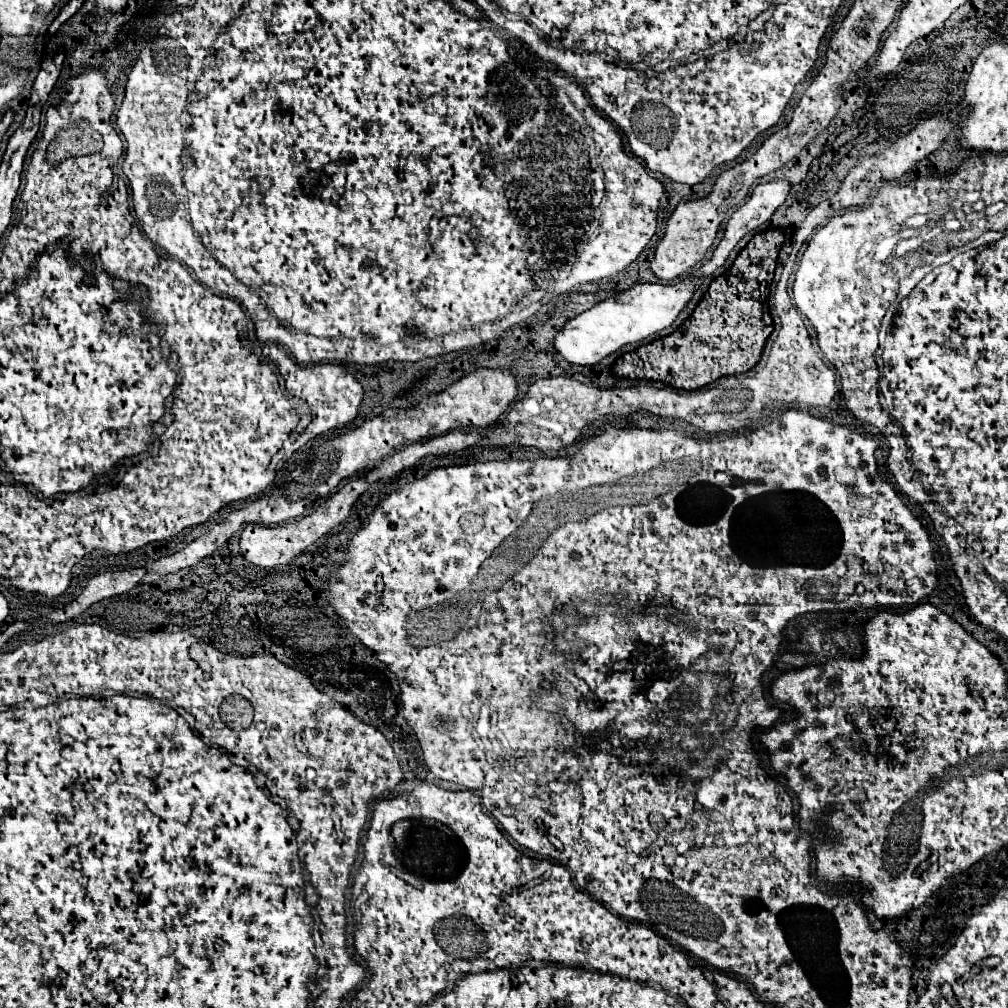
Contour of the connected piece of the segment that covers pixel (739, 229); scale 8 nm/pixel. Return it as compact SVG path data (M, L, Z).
M771 180L771 182L757 184L757 186L753 188L753 192L751 192L749 200L747 200L739 210L733 212L731 220L729 220L727 226L725 226L725 232L723 232L721 242L719 242L717 248L713 250L713 256L711 256L711 258L706 261L693 276L709 276L720 268L725 263L727 256L729 256L729 252L735 248L735 244L737 244L737 242L739 242L747 232L751 232L751 230L755 230L757 226L769 222L769 218L773 216L773 212L775 212L775 210L785 202L785 198L787 198L787 194L789 194L789 188L791 188L791 186L789 186L787 180Z

